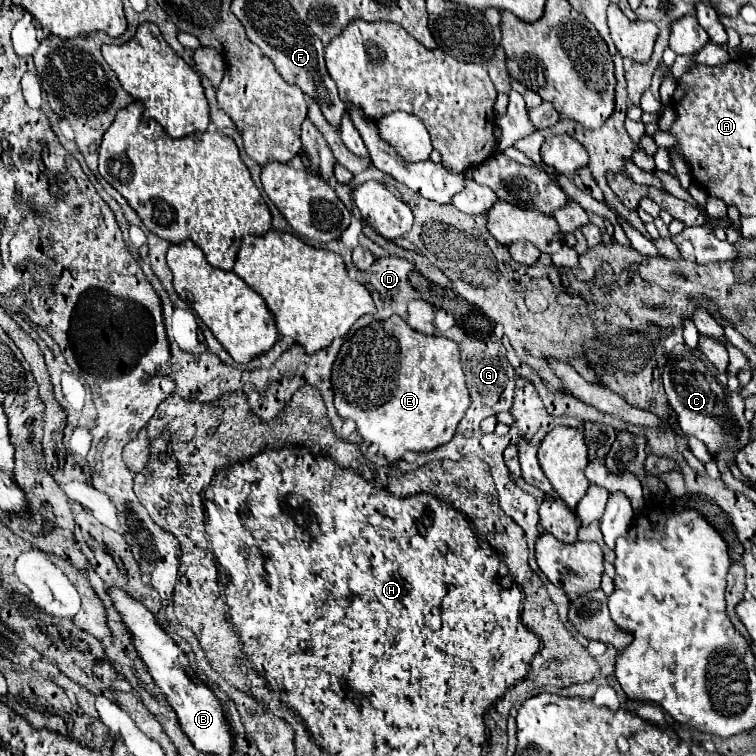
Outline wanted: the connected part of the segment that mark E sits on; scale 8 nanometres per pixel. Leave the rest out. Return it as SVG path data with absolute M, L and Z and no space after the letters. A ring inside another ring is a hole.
M400 316L384 322L372 322L348 338L332 368L334 406L342 418L350 418L358 426L358 434L376 444L388 460L400 460L404 452L430 452L452 440L458 422L470 408L470 392L460 364L458 344L444 336L426 336L408 326Z

